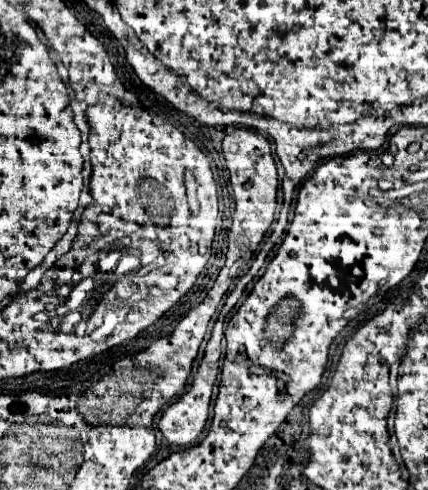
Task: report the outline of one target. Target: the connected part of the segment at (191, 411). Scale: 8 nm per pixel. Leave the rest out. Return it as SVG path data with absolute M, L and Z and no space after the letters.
M250 269L245 275L243 275L237 282L235 288L226 297L226 303L224 308L219 313L218 320L216 320L216 326L214 326L214 334L212 338L208 340L206 344L206 350L204 350L204 358L198 366L198 372L192 380L192 386L188 388L188 392L184 392L174 404L170 404L160 422L158 422L158 428L160 432L164 434L164 438L172 444L182 444L182 446L188 446L188 444L194 444L198 440L198 436L202 434L204 430L204 424L208 420L208 408L210 408L210 398L212 398L212 388L214 388L214 380L216 380L216 374L218 374L218 366L220 366L220 356L222 356L222 331L225 331L224 319L227 314L234 308L234 304L243 295L250 280L254 278L259 269Z

